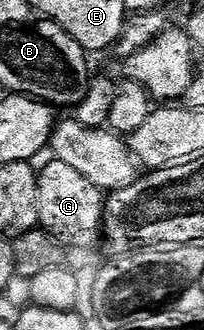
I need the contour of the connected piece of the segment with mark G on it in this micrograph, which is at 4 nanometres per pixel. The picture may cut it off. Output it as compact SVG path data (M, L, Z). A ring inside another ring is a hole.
M54 159L39 174L39 224L60 241L75 249L91 249L100 244L103 232L104 190L99 189L81 171L73 171L69 163L61 163Z

